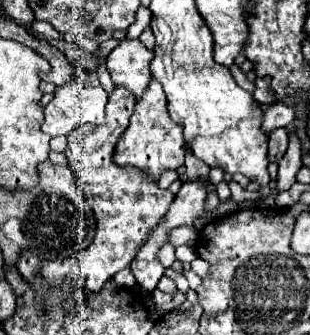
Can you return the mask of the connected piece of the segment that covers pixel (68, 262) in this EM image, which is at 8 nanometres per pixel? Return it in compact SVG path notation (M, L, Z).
M115 87L109 93L105 123L85 123L69 133L69 145L65 149L67 165L73 169L77 187L85 195L85 201L95 215L95 237L85 251L79 251L69 259L49 261L33 255L31 251L21 251L17 269L25 279L33 279L35 273L41 273L47 283L59 285L63 277L71 277L79 287L99 291L105 281L111 279L111 275L125 269L135 259L139 247L147 243L153 227L157 227L165 217L169 203L173 203L177 195L171 189L161 189L155 179L149 179L149 175L145 175L145 171L133 171L133 167L117 167L117 163L113 163L115 145L129 125L135 101L137 99L131 91L125 91L125 87Z

